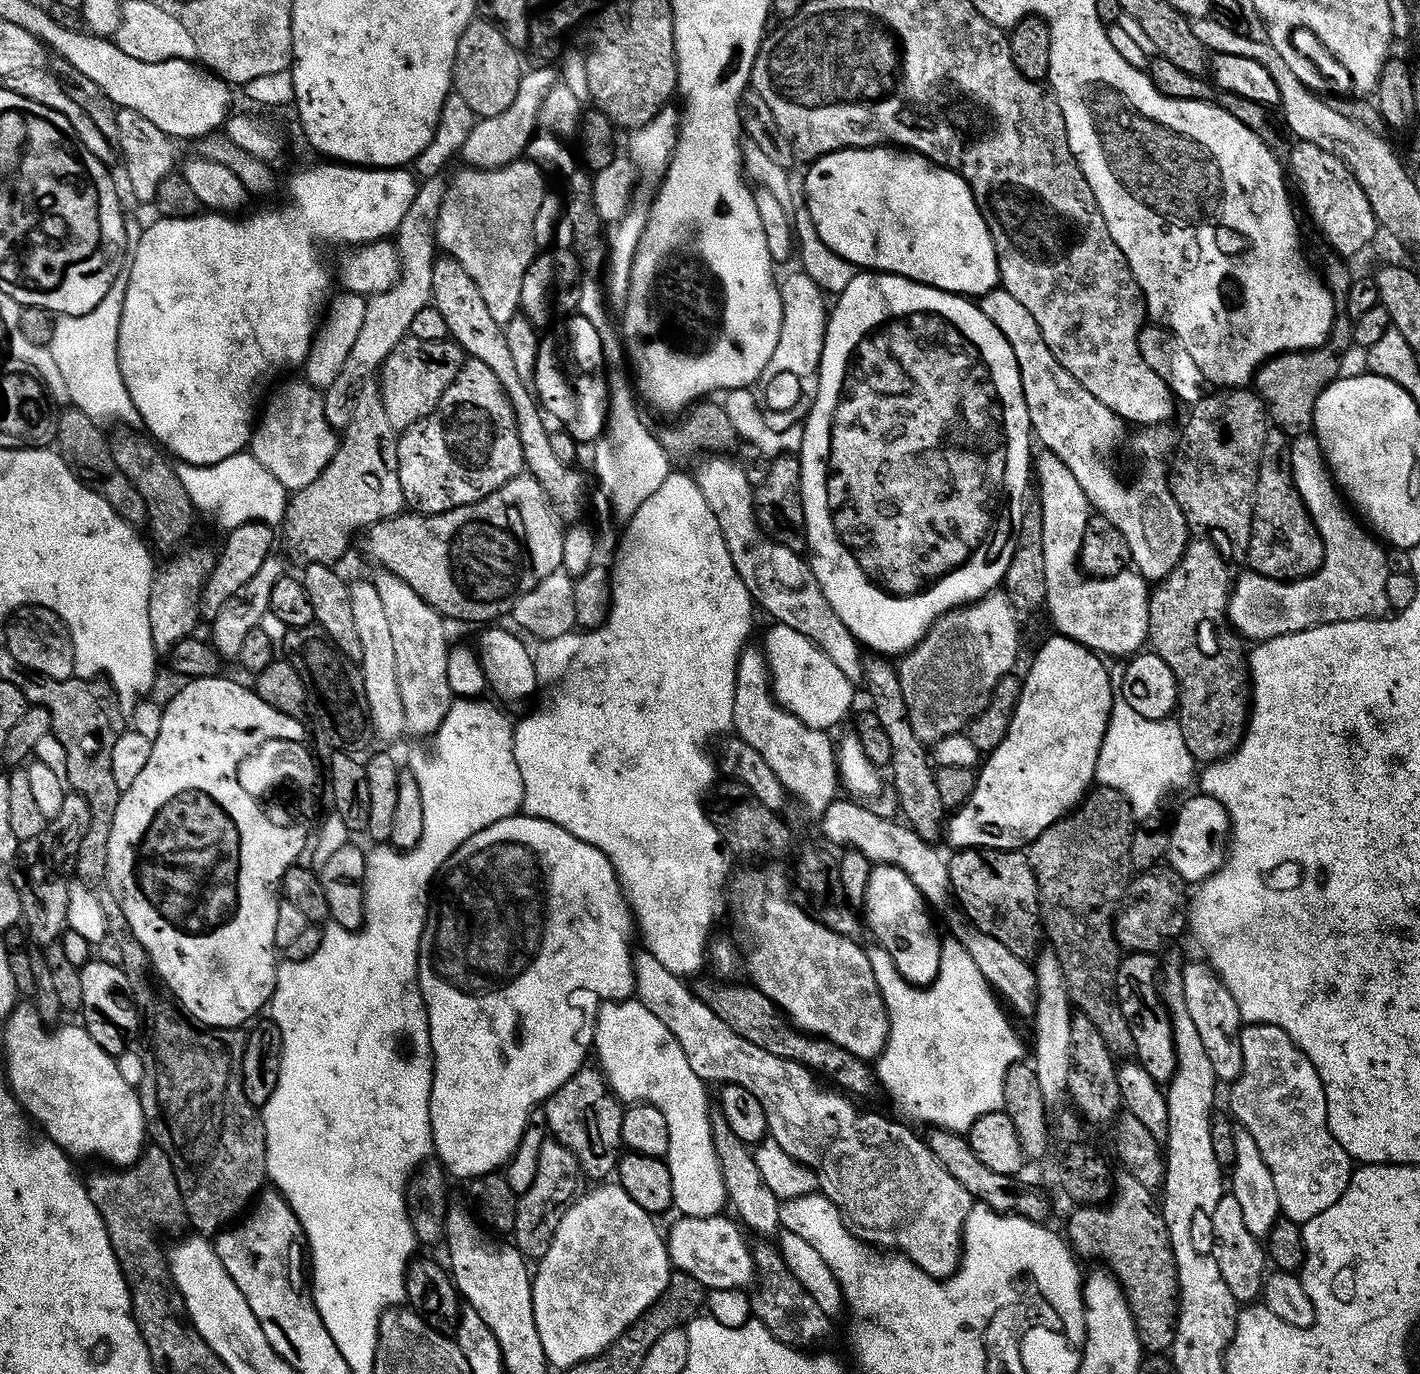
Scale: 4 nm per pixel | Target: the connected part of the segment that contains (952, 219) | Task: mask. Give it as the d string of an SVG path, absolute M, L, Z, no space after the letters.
M892 146L879 148L843 148L837 152L831 152L825 156L819 156L817 160L807 165L808 173L804 176L802 191L804 200L810 210L810 218L814 218L814 230L818 230L818 238L834 250L842 258L855 264L857 269L871 270L876 274L891 274L905 276L908 280L916 280L919 284L928 284L931 288L940 288L943 292L955 292L958 296L979 298L991 292L1000 283L1000 271L998 270L998 258L994 250L994 242L990 238L990 230L982 218L982 214L976 205L974 194L970 186L957 174L948 168L942 168L938 164L920 156L911 150L897 150Z

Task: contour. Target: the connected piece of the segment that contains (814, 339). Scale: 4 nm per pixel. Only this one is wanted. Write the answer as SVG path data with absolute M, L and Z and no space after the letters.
M802 270L788 272L779 277L780 302L782 304L782 320L778 344L774 346L774 354L770 354L770 362L763 370L765 377L781 372L796 374L801 378L815 377L820 367L820 355L824 349L824 332L828 329L829 305L824 305L825 293Z

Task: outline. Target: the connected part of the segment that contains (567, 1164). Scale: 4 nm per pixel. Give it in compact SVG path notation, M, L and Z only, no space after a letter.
M545 1138L538 1150L538 1174L534 1174L530 1190L519 1193L516 1202L516 1221L512 1232L516 1236L515 1246L525 1257L539 1258L546 1254L546 1250L550 1250L550 1242L554 1238L554 1230L558 1230L558 1222L562 1222L566 1210L581 1191L580 1180L582 1181L582 1173L578 1158L574 1158L574 1154L570 1154L570 1150L562 1146L562 1142Z

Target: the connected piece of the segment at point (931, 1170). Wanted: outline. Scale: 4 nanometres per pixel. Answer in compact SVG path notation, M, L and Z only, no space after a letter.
M647 950L637 951L633 955L632 973L636 979L635 999L640 1000L642 1006L646 1006L646 1010L650 1010L650 1014L654 1014L654 1018L658 1018L658 1022L662 1022L662 1026L666 1026L666 1030L670 1030L670 1034L674 1034L678 1046L682 1046L682 1054L686 1054L686 1062L690 1062L690 1070L694 1070L694 1074L698 1074L698 1078L705 1082L717 1080L716 1084L720 1086L723 1084L737 1084L754 1094L754 1097L758 1098L758 1102L762 1104L765 1111L766 1122L768 1123L767 1131L770 1133L771 1139L776 1140L778 1146L782 1146L782 1150L786 1150L786 1154L790 1154L795 1160L802 1161L805 1166L815 1172L819 1191L835 1202L845 1223L860 1240L884 1250L901 1251L903 1255L908 1256L915 1262L920 1269L936 1279L947 1279L958 1269L963 1255L964 1224L974 1201L970 1192L964 1186L959 1185L950 1174L946 1173L946 1168L938 1162L938 1158L935 1158L925 1139L921 1137L919 1139L916 1133L896 1120L886 1118L876 1112L859 1111L851 1104L853 1101L847 1095L825 1086L817 1079L812 1069L806 1067L805 1064L778 1058L778 1054L770 1054L770 1050L762 1050L762 1046L754 1046L754 1042L746 1042L746 1038L734 1034L734 1030L730 1030L730 1026L726 1026L726 1022L722 1022L722 1018L718 1018L718 1014L714 1014L714 1010L710 1010L710 1006L706 1006L706 1002L698 999L695 991L689 985L688 988L684 985L687 983L681 977L670 974L670 970L666 970L666 966L662 966L662 962L658 962L658 958L654 958L654 954L650 954Z

